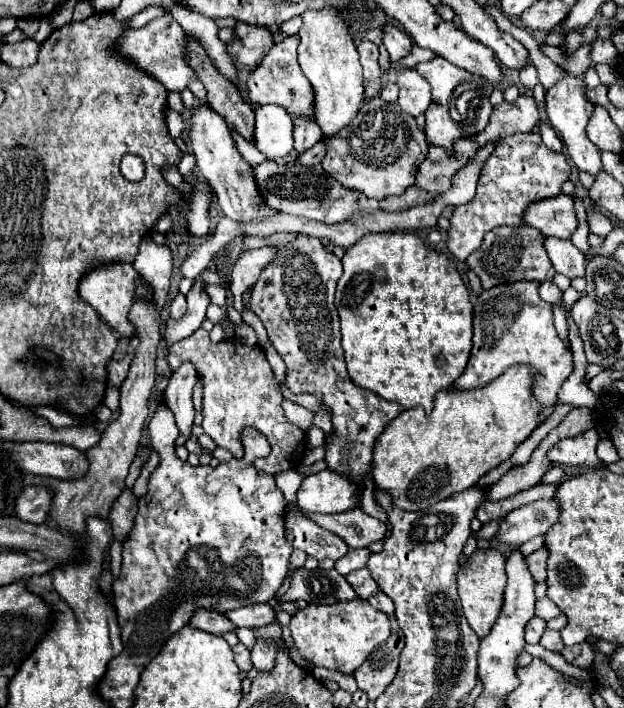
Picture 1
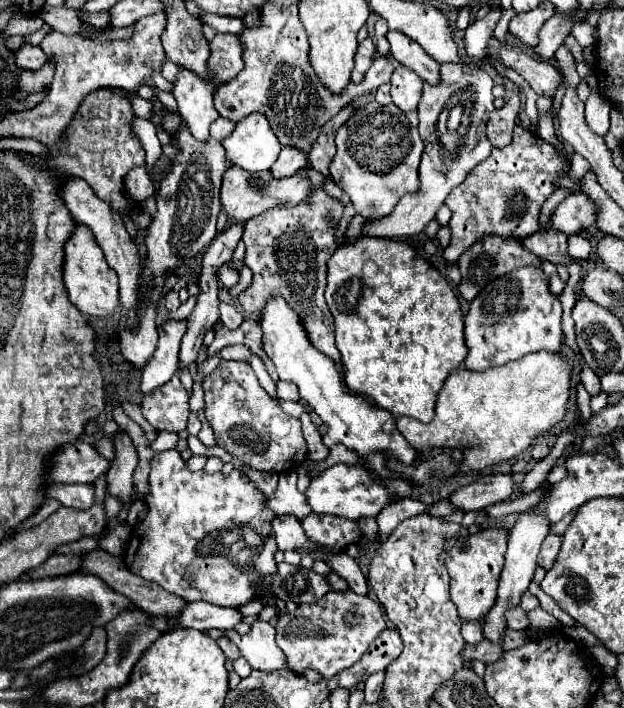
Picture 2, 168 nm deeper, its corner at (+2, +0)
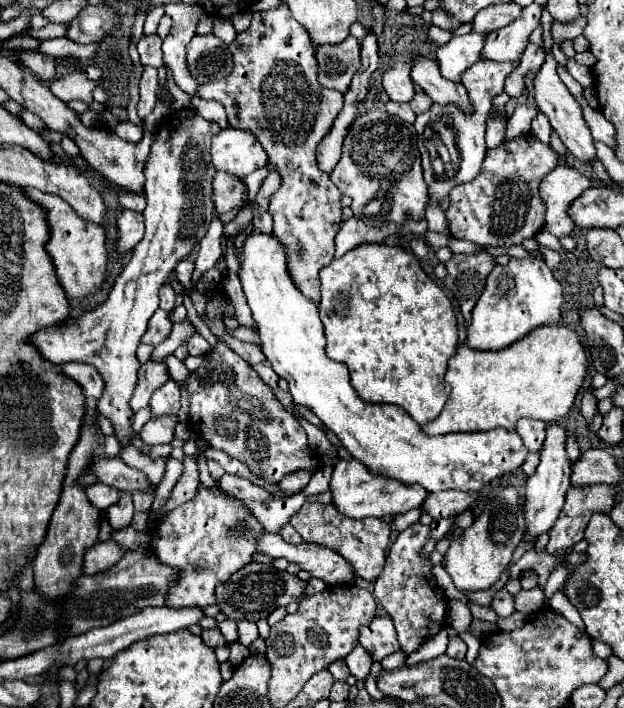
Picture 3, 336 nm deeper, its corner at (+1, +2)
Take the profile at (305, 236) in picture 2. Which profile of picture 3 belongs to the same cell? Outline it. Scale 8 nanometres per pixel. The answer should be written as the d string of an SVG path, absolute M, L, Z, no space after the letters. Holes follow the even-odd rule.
M287 4L275 10L255 12L251 26L239 32L233 44L229 44L233 56L233 72L217 82L199 86L199 98L217 100L225 106L229 126L239 130L251 130L259 138L263 150L267 150L269 166L281 174L281 186L269 198L269 212L273 216L273 234L279 242L289 248L289 274L295 286L315 302L319 302L319 272L329 266L335 254L335 234L341 228L341 192L331 182L329 174L317 166L317 146L329 134L335 118L343 108L343 94L337 90L327 90L317 82L317 60L315 48L307 30L291 18Z

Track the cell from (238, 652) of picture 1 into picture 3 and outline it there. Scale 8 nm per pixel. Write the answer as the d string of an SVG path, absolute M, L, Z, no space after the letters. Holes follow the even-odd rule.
M211 628L211 630L203 630L201 632L201 640L203 644L211 646L211 648L217 648L217 646L223 646L225 644L225 638L221 636L221 632L217 628Z

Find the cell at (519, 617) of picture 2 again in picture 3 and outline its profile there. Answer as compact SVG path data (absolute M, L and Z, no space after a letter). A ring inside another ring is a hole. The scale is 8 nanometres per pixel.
M499 590L495 592L493 600L491 600L491 608L497 612L497 616L507 618L515 612L515 604L513 604L513 596L507 590Z

